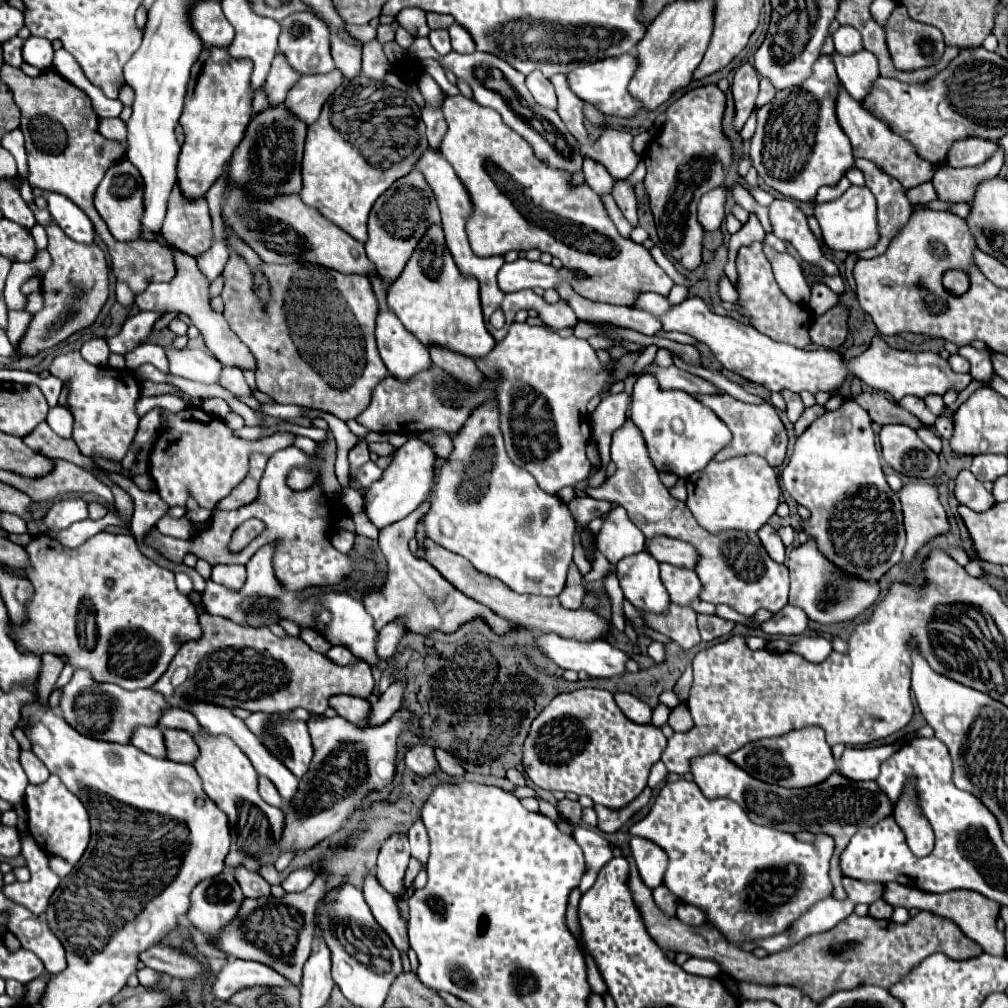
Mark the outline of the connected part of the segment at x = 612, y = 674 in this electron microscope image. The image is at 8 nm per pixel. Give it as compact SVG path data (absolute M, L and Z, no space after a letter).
M540 634L538 646L548 654L560 668L584 670L594 678L616 678L626 672L626 662L630 656L606 640L578 642L570 638L560 638L556 634Z

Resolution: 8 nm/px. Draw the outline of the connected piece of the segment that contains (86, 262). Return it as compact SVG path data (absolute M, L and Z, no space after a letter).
M54 222L46 228L46 232L48 232L48 251L38 251L29 262L14 262L6 278L6 302L18 302L18 296L24 296L20 290L22 284L34 274L42 276L52 264L52 268L42 278L44 308L34 314L34 320L33 315L25 310L8 312L6 334L13 346L18 344L28 327L26 336L16 348L16 358L20 354L38 354L46 348L52 348L58 342L72 336L74 332L90 326L108 298L108 268L104 252L96 244L78 244L70 240Z

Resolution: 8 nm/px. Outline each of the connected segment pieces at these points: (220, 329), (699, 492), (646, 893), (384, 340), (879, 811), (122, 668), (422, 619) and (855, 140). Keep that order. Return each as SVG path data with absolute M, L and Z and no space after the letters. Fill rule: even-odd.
M160 236L160 240L156 240L158 244L162 244L164 248L170 248L172 256L174 256L174 266L176 266L176 276L169 283L152 283L148 288L136 296L136 306L140 310L152 310L152 312L184 312L190 316L190 322L202 332L204 342L208 346L208 350L224 364L224 366L232 366L232 368L240 368L240 370L250 370L256 372L256 358L252 356L250 348L246 344L240 342L240 338L228 328L226 320L222 314L212 312L210 302L208 302L208 282L202 276L202 272L196 266L196 260L192 256L184 256L184 252L176 252L176 248L172 248L170 244L166 244L164 236Z
M736 456L726 462L710 462L704 470L688 478L686 506L696 522L710 532L758 532L776 512L780 502L780 484L776 470L760 456Z
M630 858L630 890L634 894L634 900L644 916L644 922L648 924L650 936L668 952L674 954L684 952L696 958L706 958L716 962L722 972L730 974L738 982L752 982L752 984L788 984L794 988L800 988L812 1002L822 1002L830 994L838 990L852 990L856 986L872 984L890 988L892 984L898 984L912 968L916 968L924 958L930 954L942 952L954 960L964 960L982 954L980 944L976 944L972 938L964 936L958 924L954 924L948 918L936 916L934 912L920 912L906 924L896 924L892 920L876 920L872 916L848 916L836 928L814 934L806 938L802 944L796 944L792 948L786 948L784 952L756 958L750 952L740 950L738 946L730 944L712 924L702 926L688 926L680 922L678 918L668 918L662 914L650 894L650 888L642 882L634 860Z
M370 278L372 284L374 284L374 290L376 290L376 296L380 298L380 314L378 314L378 320L376 320L376 340L378 340L378 350L380 350L380 356L382 356L382 362L386 364L388 372L398 378L398 380L410 380L412 376L428 370L432 366L432 360L428 356L428 348L424 348L412 334L408 334L404 330L404 326L400 324L400 320L388 310L386 306L386 290L388 290L388 284L382 280L382 278Z
M706 754L702 758L692 760L692 774L694 782L700 786L702 794L706 798L730 798L738 802L746 814L750 814L750 820L762 826L772 826L782 832L802 832L808 830L812 834L828 834L834 838L835 847L844 850L850 838L858 832L860 826L872 826L880 820L892 816L892 802L880 792L880 786L874 780L868 782L854 782L842 776L840 772L834 772L824 782L810 786L810 788L782 788L782 804L770 804L770 790L768 784L748 776L742 768L738 768L734 762L720 754Z
M100 532L78 548L66 548L56 540L50 540L46 534L36 534L24 548L30 556L26 576L34 584L36 594L28 602L26 624L22 628L14 626L14 636L22 652L34 652L38 656L44 652L58 656L66 654L72 666L90 670L96 682L116 682L126 690L138 690L154 686L156 680L168 670L168 664L180 646L202 634L196 606L188 596L176 590L174 572L160 568L150 558L146 558L138 550L132 536ZM106 578L112 578L114 586L108 586ZM90 606L94 608L94 628L90 626Z
M430 498L422 504L420 510L414 510L408 518L398 520L379 531L379 548L385 559L388 560L388 580L382 588L372 590L364 602L366 610L372 614L372 618L376 622L376 628L380 630L394 618L406 616L406 628L410 632L418 632L418 634L432 634L434 630L454 632L462 622L482 616L484 620L488 620L488 624L494 628L494 632L498 632L498 634L506 632L512 626L508 620L496 616L490 608L486 608L480 602L462 594L436 568L432 568L426 560L418 560L408 550L408 540L414 538L416 522L428 512L428 508L430 508Z
M840 88L838 100L836 100L836 114L838 114L842 130L846 132L846 136L852 142L854 158L866 158L866 160L876 162L886 174L894 176L904 188L914 188L914 186L918 186L926 180L932 180L932 176L936 172L936 166L918 158L918 154L914 152L914 148L906 140L902 140L900 136L894 136L886 124L882 124L872 114L868 114L862 108L862 104L852 100L850 94L844 88Z

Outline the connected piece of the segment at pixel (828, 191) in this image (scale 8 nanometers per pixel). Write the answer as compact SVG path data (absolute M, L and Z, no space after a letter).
M842 178L842 180L840 180L838 184L834 184L834 186L824 186L824 188L820 188L818 194L816 194L816 204L822 204L822 202L830 202L830 200L840 198L840 196L846 192L848 186L850 186L848 178Z

